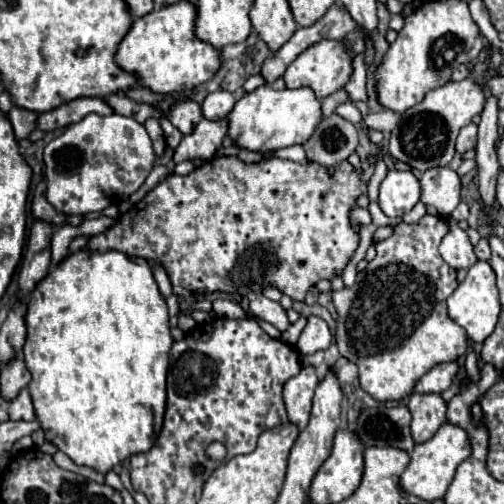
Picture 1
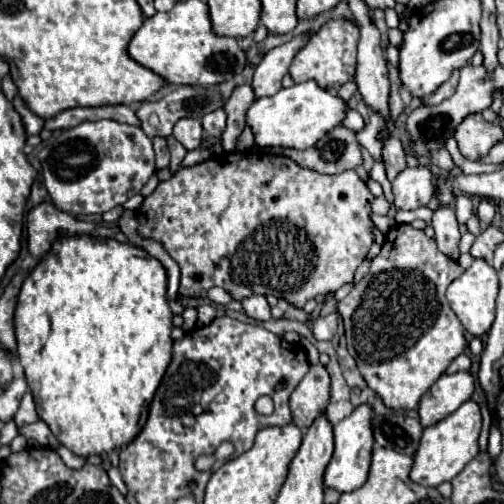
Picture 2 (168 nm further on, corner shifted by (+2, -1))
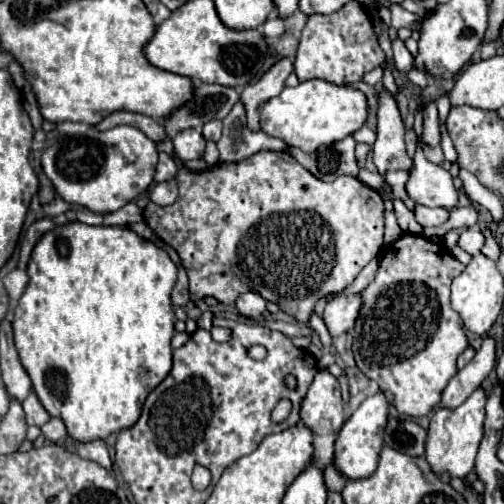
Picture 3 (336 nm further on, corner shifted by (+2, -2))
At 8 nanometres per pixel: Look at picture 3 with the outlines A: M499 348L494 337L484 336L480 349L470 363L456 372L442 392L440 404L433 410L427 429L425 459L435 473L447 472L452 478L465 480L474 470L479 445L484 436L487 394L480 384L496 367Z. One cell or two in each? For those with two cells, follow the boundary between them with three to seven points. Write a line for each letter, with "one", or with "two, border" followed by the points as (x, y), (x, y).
A: two, border (479, 387), (460, 404), (453, 407), (441, 406), (435, 409)

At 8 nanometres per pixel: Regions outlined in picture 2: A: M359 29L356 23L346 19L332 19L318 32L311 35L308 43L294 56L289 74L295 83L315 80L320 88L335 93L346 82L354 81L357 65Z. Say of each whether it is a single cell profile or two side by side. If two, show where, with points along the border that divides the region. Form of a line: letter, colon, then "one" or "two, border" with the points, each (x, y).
A: one

